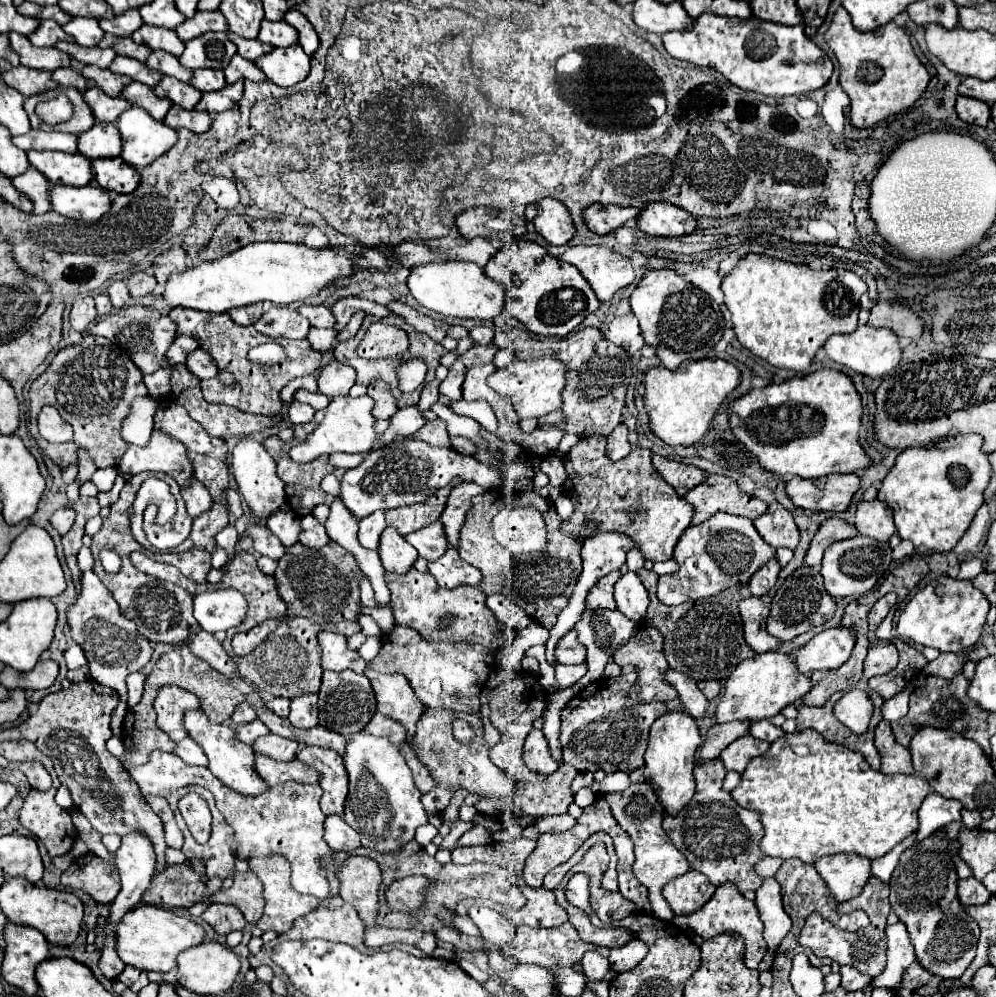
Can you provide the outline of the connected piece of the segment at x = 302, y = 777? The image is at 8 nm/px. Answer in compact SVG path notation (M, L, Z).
M254 751L254 771L272 787L284 781L300 781L300 783L318 783L320 775L300 763L298 759L292 761L276 761L258 751Z

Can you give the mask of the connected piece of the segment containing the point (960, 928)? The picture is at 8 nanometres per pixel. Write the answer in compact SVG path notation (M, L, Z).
M930 835L922 843L906 849L890 879L892 911L908 927L916 961L930 973L942 979L960 977L976 955L980 929L962 911L956 895L958 875L950 863L950 851L938 835Z

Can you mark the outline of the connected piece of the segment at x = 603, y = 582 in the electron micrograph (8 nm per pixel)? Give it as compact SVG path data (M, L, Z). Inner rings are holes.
M612 571L610 575L602 577L588 593L586 597L586 603L590 603L590 609L616 609L616 603L614 603L614 597L612 597L612 587L614 583L618 581L620 577L620 571Z

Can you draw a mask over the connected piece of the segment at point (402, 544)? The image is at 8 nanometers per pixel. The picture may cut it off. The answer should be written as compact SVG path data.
M386 527L380 535L380 547L378 547L382 565L390 573L402 573L412 567L412 563L418 559L418 553L406 539L398 533L396 527Z

